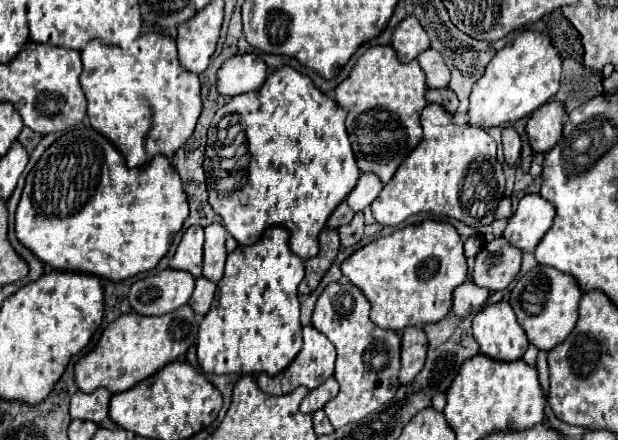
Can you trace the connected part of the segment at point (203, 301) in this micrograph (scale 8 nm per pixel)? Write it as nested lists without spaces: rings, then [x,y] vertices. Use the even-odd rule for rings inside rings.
[[[200,276],[196,280],[196,288],[194,288],[194,294],[190,296],[190,306],[194,308],[196,314],[204,316],[208,310],[210,310],[210,304],[214,300],[214,294],[216,294],[216,284],[214,282],[208,282],[208,278]]]

